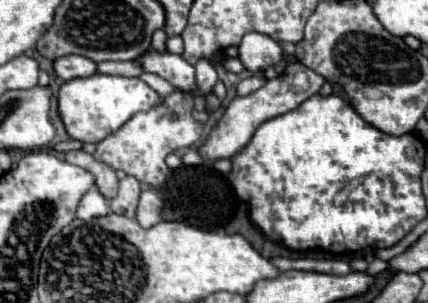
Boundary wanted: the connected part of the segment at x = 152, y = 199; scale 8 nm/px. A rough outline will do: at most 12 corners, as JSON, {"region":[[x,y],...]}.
{"region":[[143,190],[137,222],[143,228],[161,222],[163,200]]}

